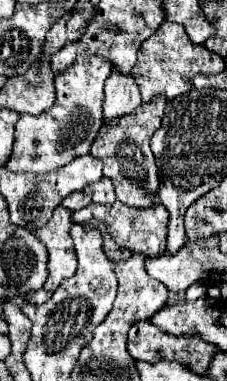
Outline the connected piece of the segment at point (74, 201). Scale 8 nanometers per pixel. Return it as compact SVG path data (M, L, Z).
M81 191L79 193L71 193L69 197L65 197L63 199L63 207L67 207L69 211L77 211L77 209L81 209L81 207L85 207L85 205L89 205L91 203L91 199L89 197L85 197Z

